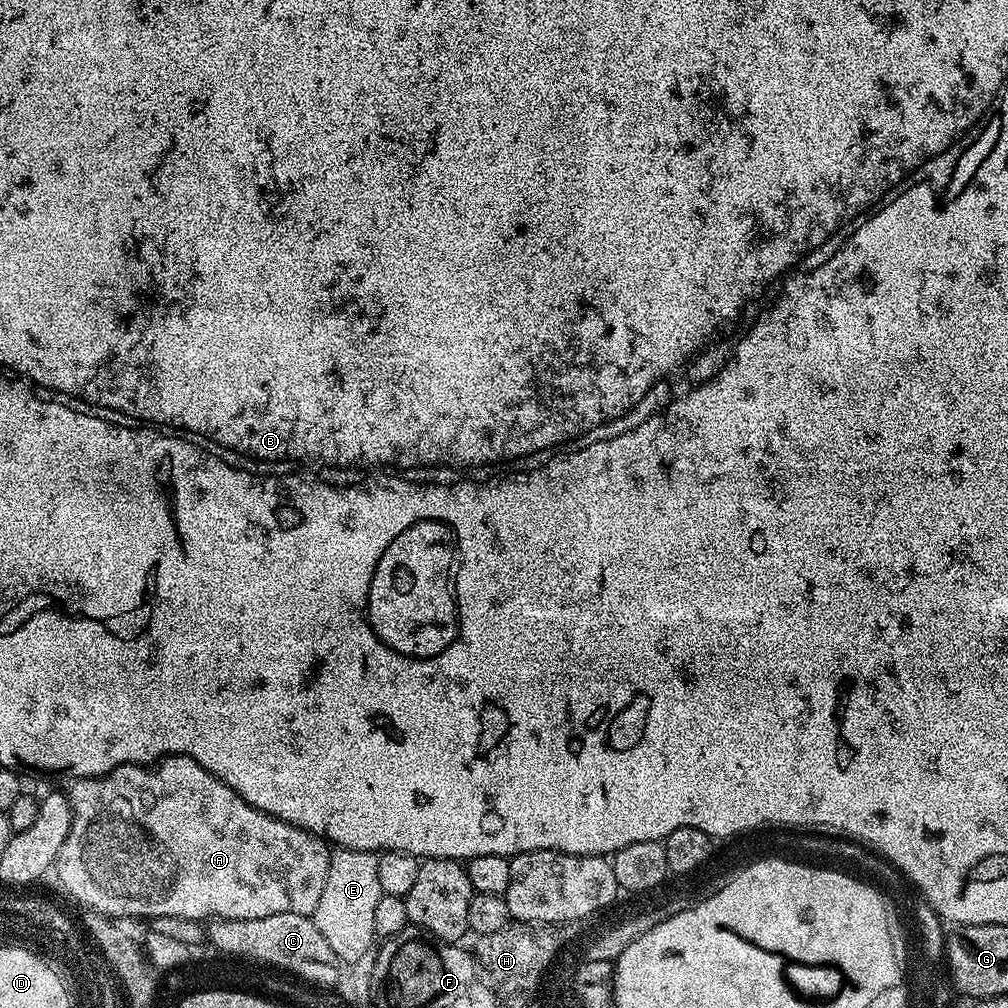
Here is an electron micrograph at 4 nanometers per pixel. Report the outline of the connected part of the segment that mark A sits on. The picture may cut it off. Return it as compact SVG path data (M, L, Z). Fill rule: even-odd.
M165 756L155 766L145 766L142 764L123 764L108 773L107 776L85 776L77 779L76 784L72 788L72 792L67 793L68 801L72 807L72 821L70 822L70 834L66 834L66 842L62 846L59 856L56 858L54 865L54 876L60 879L60 884L77 900L78 903L84 904L85 909L93 912L103 913L108 917L131 917L143 918L145 916L149 921L154 918L190 918L191 920L207 921L209 918L218 920L249 920L250 918L266 918L270 914L286 914L293 912L294 914L302 914L303 916L311 916L318 906L318 898L322 898L322 886L326 886L326 874L330 870L330 848L321 837L316 836L312 832L307 832L301 828L295 828L292 824L282 822L278 818L268 816L262 810L258 810L254 806L250 806L246 801L237 794L233 788L226 786L226 782L222 782L218 778L214 778L214 774L207 772L202 766L198 766L198 762L194 762L188 756Z

